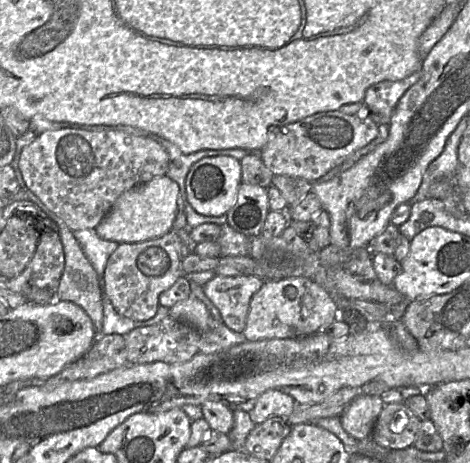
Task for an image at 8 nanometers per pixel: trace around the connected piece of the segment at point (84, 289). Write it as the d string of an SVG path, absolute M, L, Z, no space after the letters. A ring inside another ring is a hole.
M41 202L41 210L55 223L64 252L64 270L60 278L59 287L56 291L56 300L72 302L81 307L90 317L97 335L101 334L103 324L103 302L101 279L98 277L91 263L82 251L78 241L67 225L54 213L52 213L45 204Z

